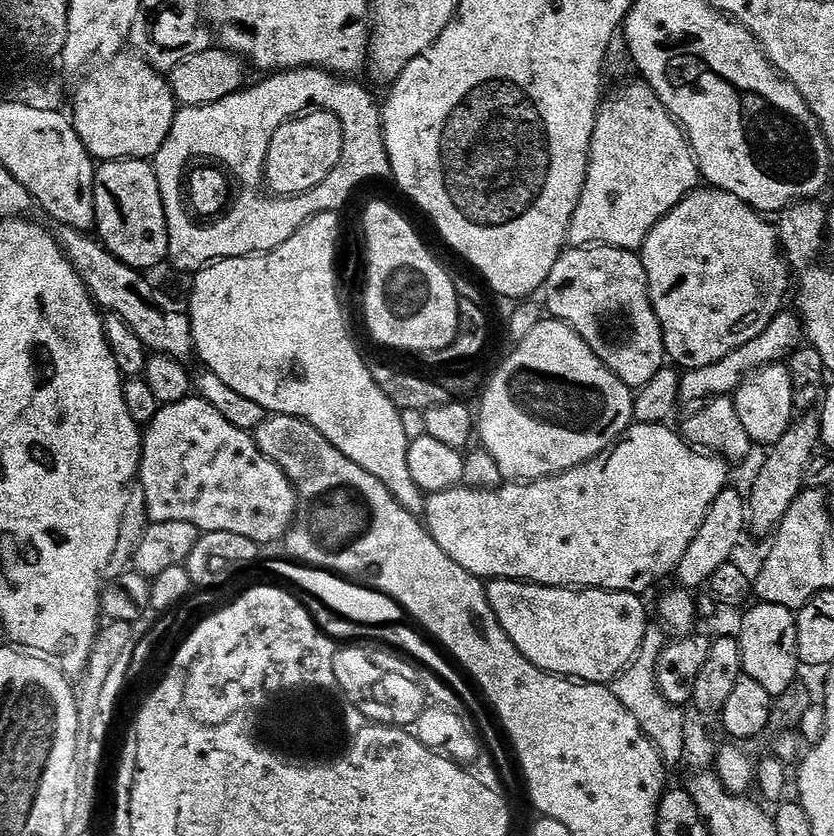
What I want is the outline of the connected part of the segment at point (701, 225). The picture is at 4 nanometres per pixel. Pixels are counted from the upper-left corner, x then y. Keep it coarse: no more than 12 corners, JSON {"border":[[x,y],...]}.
{"border":[[693,190],[639,249],[667,359],[740,328],[740,200]]}

